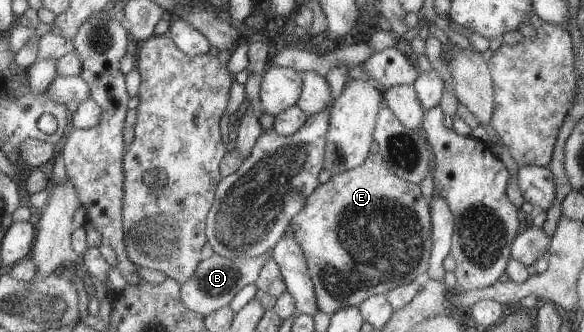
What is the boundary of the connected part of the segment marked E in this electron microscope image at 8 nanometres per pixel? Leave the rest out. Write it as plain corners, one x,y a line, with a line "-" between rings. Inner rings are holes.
369,153
361,166
352,168
341,174
332,175
325,183
318,184
315,190
307,196
305,206
301,208
289,222
288,226
293,233
293,238
297,241
297,246
303,252
309,278
311,279
316,306
319,311
332,315
336,310
347,307
357,307
365,298
371,295
386,294
389,290
404,284
409,284
413,280
420,280
424,277
428,269
428,260
431,256
431,214
428,214
427,202
419,186
405,182
391,172
389,164
379,156
379,153

